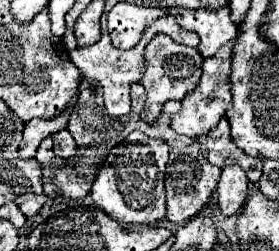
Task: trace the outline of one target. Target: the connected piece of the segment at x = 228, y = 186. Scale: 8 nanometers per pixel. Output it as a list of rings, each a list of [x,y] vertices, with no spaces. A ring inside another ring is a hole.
[[[223,167],[221,181],[217,187],[217,205],[223,215],[235,215],[249,195],[249,179],[241,167]]]

